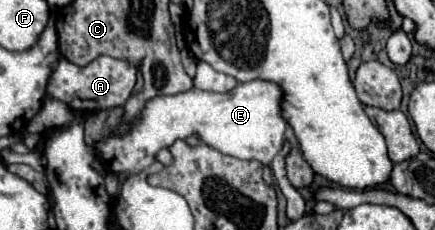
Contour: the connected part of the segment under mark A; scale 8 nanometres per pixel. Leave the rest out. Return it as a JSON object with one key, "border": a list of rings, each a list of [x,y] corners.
{"border":[[[99,56],[97,60],[89,62],[83,68],[71,64],[65,58],[59,58],[47,82],[47,98],[61,100],[75,110],[101,110],[101,108],[123,106],[135,86],[135,78],[137,78],[135,66],[123,60],[115,60],[111,56]]]}

